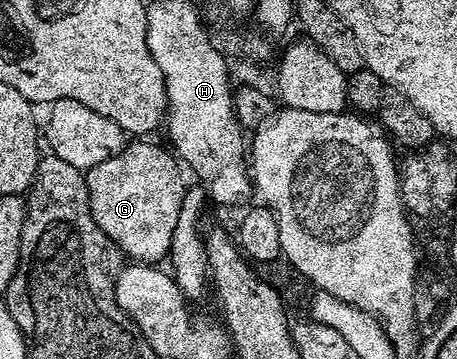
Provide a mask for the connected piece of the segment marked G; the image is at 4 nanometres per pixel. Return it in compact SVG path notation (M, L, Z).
M133 140L115 156L95 164L85 171L85 183L89 193L91 216L95 216L95 224L103 228L126 259L137 264L157 264L168 259L171 248L171 236L175 236L175 224L179 224L179 208L183 208L183 196L187 189L187 181L181 175L183 166L168 149L149 142L153 140Z

